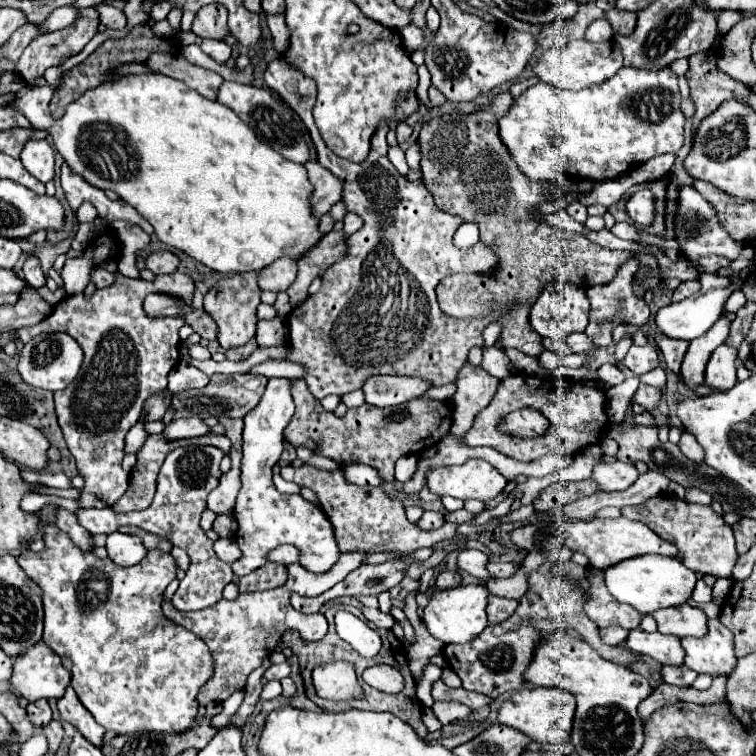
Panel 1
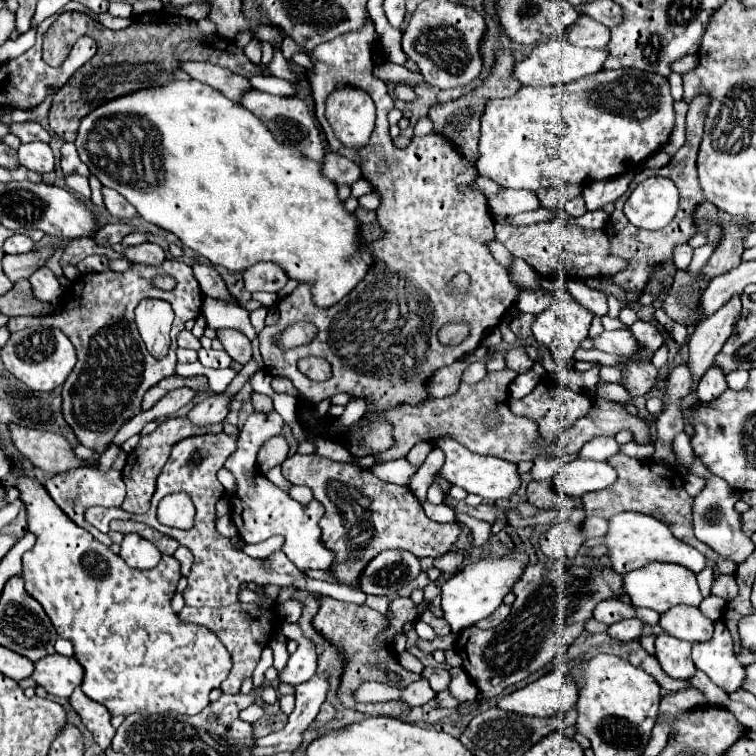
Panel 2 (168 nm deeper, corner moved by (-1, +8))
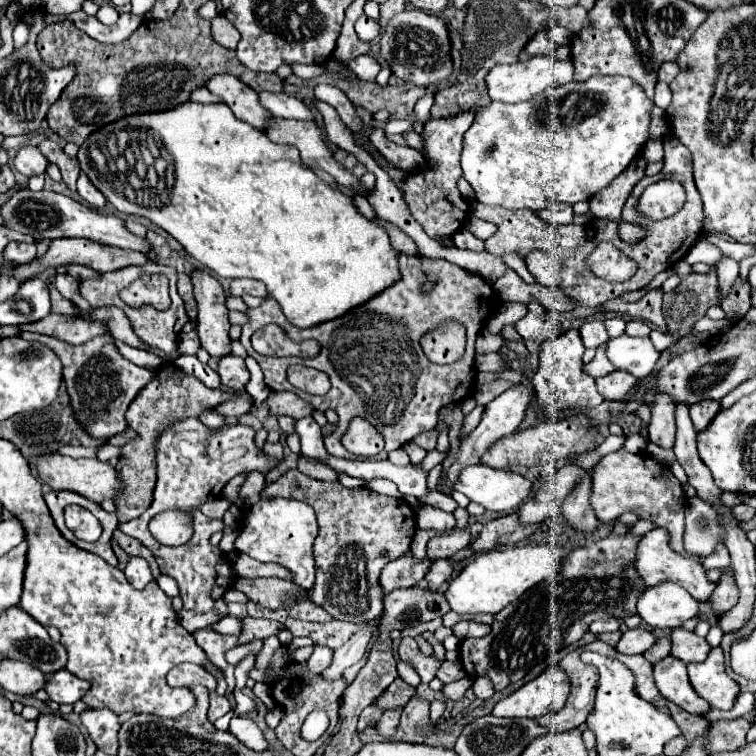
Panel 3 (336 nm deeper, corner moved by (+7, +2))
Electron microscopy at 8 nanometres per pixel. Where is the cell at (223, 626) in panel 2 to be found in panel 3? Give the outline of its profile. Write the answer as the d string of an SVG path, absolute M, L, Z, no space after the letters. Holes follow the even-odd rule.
M205 627L193 633L195 641L199 643L199 647L207 653L207 657L211 659L211 663L215 667L219 667L225 673L225 681L227 681L227 693L235 691L235 677L233 677L233 665L229 665L225 661L225 653L233 647L239 645L239 639L235 635L221 635L217 631L213 631L213 627Z

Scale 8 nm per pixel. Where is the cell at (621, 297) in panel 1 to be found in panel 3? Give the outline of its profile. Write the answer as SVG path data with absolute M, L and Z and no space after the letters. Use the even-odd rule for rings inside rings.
M586 321L581 325L581 329L579 329L579 333L581 333L581 339L583 339L583 345L589 349L589 347L599 347L599 345L603 345L605 341L607 341L607 334L605 325L603 325L603 321Z

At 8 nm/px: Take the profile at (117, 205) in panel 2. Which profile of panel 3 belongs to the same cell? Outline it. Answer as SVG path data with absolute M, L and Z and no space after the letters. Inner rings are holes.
M79 175L79 181L77 181L77 193L81 195L83 201L87 201L91 207L95 209L105 209L107 207L107 199L103 197L101 191L97 191L93 187L93 183L87 179L87 175Z

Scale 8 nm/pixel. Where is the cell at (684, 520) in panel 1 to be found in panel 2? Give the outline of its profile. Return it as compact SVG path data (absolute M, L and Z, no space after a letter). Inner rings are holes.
M615 453L613 457L607 459L607 463L611 467L615 467L617 471L617 481L603 489L603 491L595 491L587 493L587 497L581 499L583 507L585 507L585 513L591 517L591 515L599 515L599 517L613 517L617 513L623 513L623 511L637 511L637 513L645 513L645 515L651 515L659 521L663 521L665 525L669 525L669 529L673 531L673 535L681 541L685 541L687 545L695 547L699 553L703 553L707 559L715 561L717 569L721 573L727 573L727 575L733 575L737 569L735 565L731 565L731 561L719 561L719 557L715 557L715 551L707 545L703 545L701 541L697 541L693 537L693 517L691 517L691 505L693 505L693 497L685 491L683 487L683 479L681 475L673 469L673 467L667 467L667 465L659 465L655 461L639 461L639 459L633 459L633 457L627 457L625 453Z

